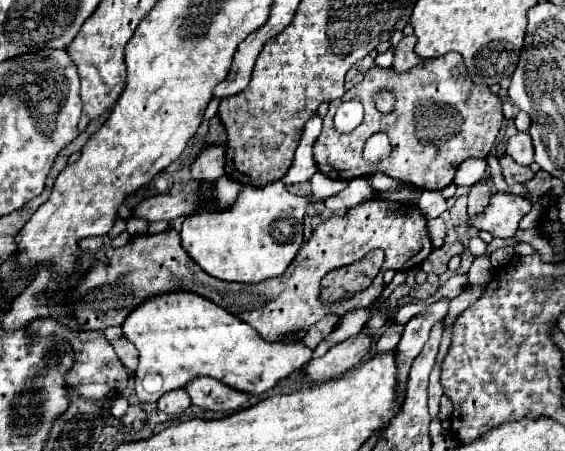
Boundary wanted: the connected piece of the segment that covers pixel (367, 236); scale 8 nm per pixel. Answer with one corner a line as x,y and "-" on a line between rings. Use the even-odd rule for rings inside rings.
367,201
357,205
355,209
347,211
341,217
329,217
323,221
311,235
311,239
299,249
295,261
291,261
291,269
283,273
283,277
275,277
271,281
261,281
259,285
239,285
219,281
209,277
181,247
177,231
163,231
159,235
135,235
123,249
109,249
105,261
93,259
89,271
77,281
75,287
85,287
85,291
95,291
95,301
77,301
71,303
73,317
85,331
103,331
111,325
121,325
131,309
135,309
141,301
151,295
163,291
185,289
197,295
211,299
213,303
221,305
241,321
249,323
263,339
267,341
301,341
303,335
311,325
315,325
323,315
335,313
345,315
347,311
371,305
379,293
382,293
385,284
384,272
389,267
405,267
407,271
413,265
419,265
427,255
429,249
429,233
425,227
425,217
421,215
417,205
405,201
-
383,249
385,263
377,274
369,289
355,293
335,305
323,305
319,283
325,273
331,269
351,265
363,259
369,251
-
117,271
117,279
111,273

